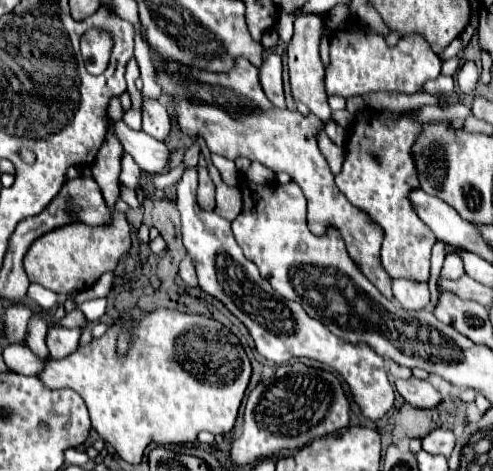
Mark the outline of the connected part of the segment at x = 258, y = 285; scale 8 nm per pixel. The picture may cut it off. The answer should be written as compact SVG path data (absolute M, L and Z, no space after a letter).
M197 168L185 170L183 178L177 182L175 202L181 214L183 246L195 264L199 288L223 302L227 310L245 324L255 342L255 350L275 366L283 366L291 358L309 358L329 366L345 380L361 414L371 422L381 420L395 400L395 390L387 380L385 360L367 344L351 344L331 334L319 320L311 318L301 304L287 302L275 294L271 284L261 278L255 264L243 256L243 250L233 238L231 222L215 212L205 212L197 204Z

